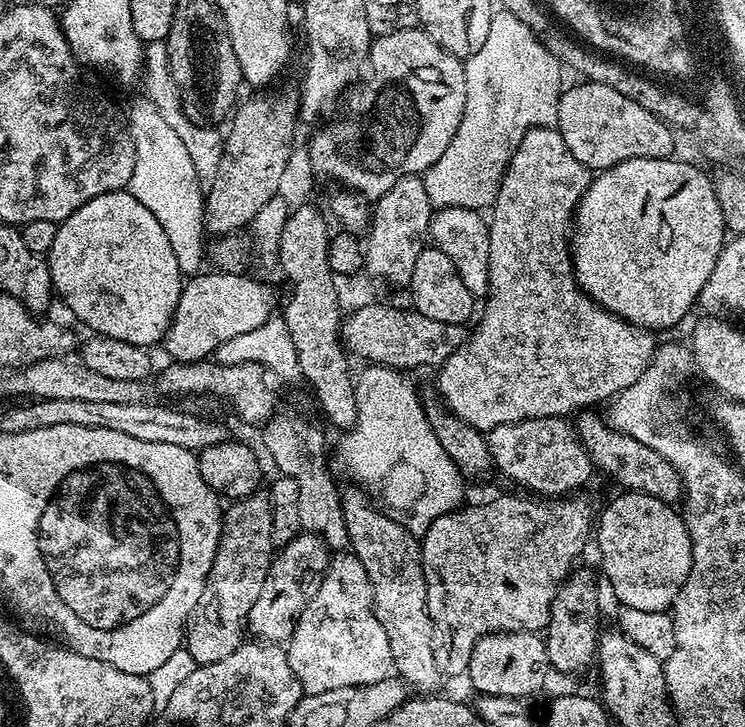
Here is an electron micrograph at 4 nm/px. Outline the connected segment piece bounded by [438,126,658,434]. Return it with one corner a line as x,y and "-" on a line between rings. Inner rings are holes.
541,126
539,128
529,128
528,133
522,138
522,142
517,146
516,153
504,171
504,178
500,183
500,189
496,195
496,201
490,206
490,219
488,220
488,237
490,238
490,282
488,283
488,294
483,301
484,317
480,321
477,319
476,333
469,335
463,345
452,352
450,358
439,365
440,372
440,392
444,395
444,400
448,403
448,408
464,424
469,424
472,428
477,428
477,433
487,434
496,426
506,426
514,422
523,420
533,420
543,416
567,417
567,412
571,414
579,413
581,410
591,409
593,406
603,405
613,398
625,392
627,388
634,388
645,379
644,371
648,368
652,356
657,355
658,343
651,331
646,328
639,328
637,324
629,324
627,320
620,316
615,316
613,312
608,312
600,304
594,303
590,297
580,289
576,282
576,274
572,267
572,253
570,251
570,237
574,231
574,217
576,207
584,197
584,192
590,183
590,170
566,146
562,134
555,127

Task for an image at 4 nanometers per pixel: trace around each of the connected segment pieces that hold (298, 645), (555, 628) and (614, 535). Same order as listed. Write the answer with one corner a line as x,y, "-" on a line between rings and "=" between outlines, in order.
350,550
345,556
331,557
328,571
319,577
302,614
296,617
286,651
301,689
314,696
389,679
393,671
390,638
386,638
386,630
376,617
370,578
=
577,567
556,595
550,627
543,637
551,671
580,672
591,660
593,663
598,656
601,628
600,588
596,585
596,576
588,568
=
627,490
619,493
598,516
598,531
594,540
600,543
600,560
604,563
604,576
612,587
612,592
621,601
623,607
634,610
671,609
681,586
686,582
692,565
692,547
681,513
671,504
664,504
658,498
641,492

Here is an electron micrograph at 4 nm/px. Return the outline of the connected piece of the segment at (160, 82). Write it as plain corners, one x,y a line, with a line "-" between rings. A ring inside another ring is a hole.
165,41
150,42
146,45
146,69
144,79
146,78
147,99
152,101
152,105
166,118
166,124
178,138
182,138
182,146
186,146
186,154
190,154
190,162
194,162
194,174
202,186
210,186
214,178
218,178
218,166
222,162
224,153
225,137
222,135
219,127
207,128
198,126
186,118
182,110
182,102
178,94
178,88
173,80
173,74
170,70
170,58
168,57
168,45

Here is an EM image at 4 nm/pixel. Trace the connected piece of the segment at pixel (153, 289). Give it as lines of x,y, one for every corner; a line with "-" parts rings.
121,190
118,192
107,192
98,198
94,198
90,202
86,202
74,214
70,214
58,224
58,238
54,238
54,246
48,252
46,257
48,261
48,269
52,275
52,287
55,295
64,299
64,304
85,324
86,327
92,328
93,333
101,336
109,336
110,338
118,338
122,342
130,342
131,344
143,344
145,346
159,345
168,333
168,328
172,325
173,316
180,302
180,291
184,289
185,281
182,279
182,273
178,266
178,258
174,256
174,250
170,246
170,238
166,238
166,230
162,230
162,226
158,222
158,218
154,218
154,214
150,214
150,210
146,210
146,206
142,206
142,202
138,202
138,198
134,198
131,192

